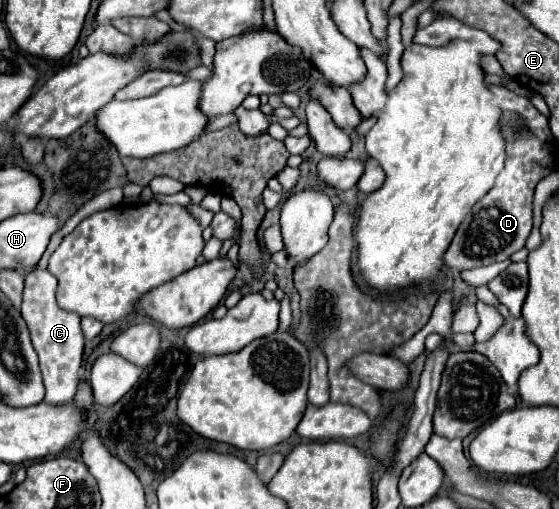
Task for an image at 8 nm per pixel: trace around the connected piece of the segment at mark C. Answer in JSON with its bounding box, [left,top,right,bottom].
[22,270,84,406]

